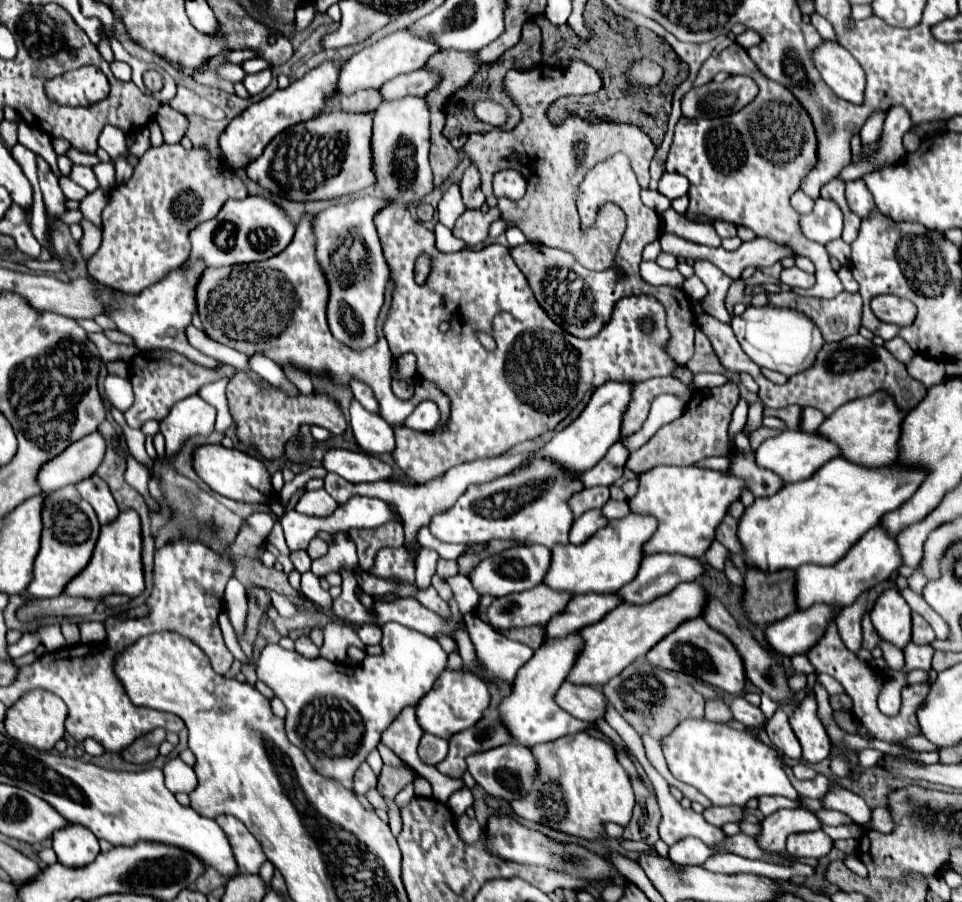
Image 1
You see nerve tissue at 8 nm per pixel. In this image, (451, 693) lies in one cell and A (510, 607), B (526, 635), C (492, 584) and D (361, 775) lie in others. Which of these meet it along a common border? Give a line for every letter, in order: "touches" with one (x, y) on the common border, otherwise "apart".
A: apart
B: apart
C: apart
D: apart

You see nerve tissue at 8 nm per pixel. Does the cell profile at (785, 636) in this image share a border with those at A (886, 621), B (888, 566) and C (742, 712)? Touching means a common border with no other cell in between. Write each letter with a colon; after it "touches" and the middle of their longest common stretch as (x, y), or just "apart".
A: apart
B: touches (820, 605)
C: apart

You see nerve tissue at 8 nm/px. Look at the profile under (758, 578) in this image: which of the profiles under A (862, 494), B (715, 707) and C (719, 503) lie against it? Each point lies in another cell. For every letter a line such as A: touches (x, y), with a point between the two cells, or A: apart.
A: touches (770, 571)
B: apart
C: apart

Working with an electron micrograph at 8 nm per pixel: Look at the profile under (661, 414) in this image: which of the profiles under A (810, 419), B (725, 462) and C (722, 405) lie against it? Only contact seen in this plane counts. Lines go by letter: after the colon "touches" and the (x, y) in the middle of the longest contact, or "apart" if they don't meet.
A: apart
B: apart
C: touches (659, 429)

